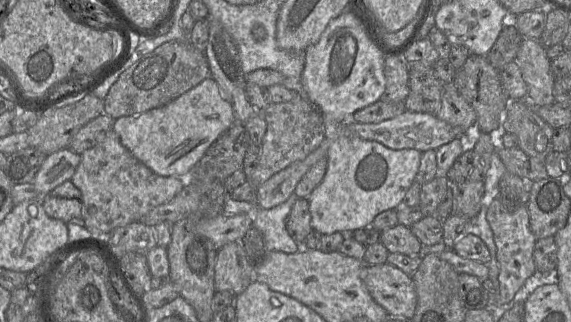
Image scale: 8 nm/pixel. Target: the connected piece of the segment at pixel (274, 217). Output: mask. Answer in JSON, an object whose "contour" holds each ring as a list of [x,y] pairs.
{"contour":[[[293,193],[285,202],[271,209],[264,209],[256,202],[237,201],[228,197],[222,214],[247,215],[252,226],[262,234],[266,252],[296,253],[302,247],[288,234],[286,218],[297,199],[299,197]]]}

